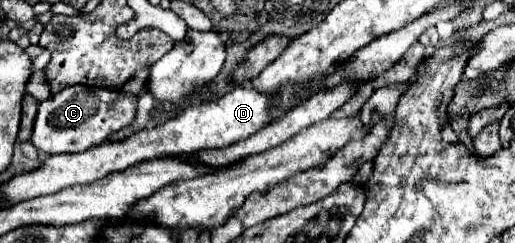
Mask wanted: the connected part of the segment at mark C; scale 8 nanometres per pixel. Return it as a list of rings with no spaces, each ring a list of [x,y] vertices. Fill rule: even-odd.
[[[70,85],[40,103],[30,141],[44,155],[86,151],[106,141],[108,135],[120,131],[122,127],[128,127],[136,119],[136,111],[136,93],[128,93],[122,89],[92,89],[84,85]]]

